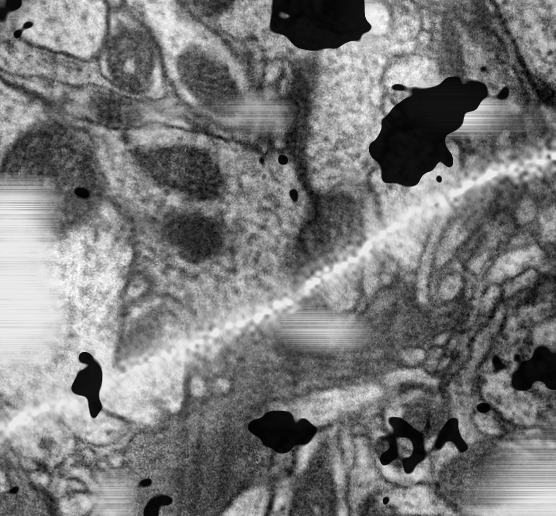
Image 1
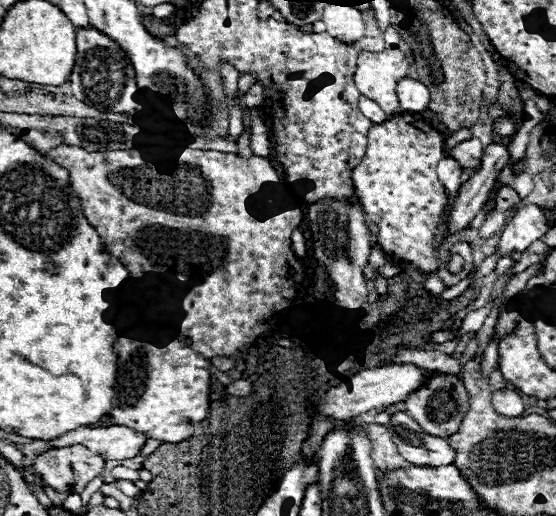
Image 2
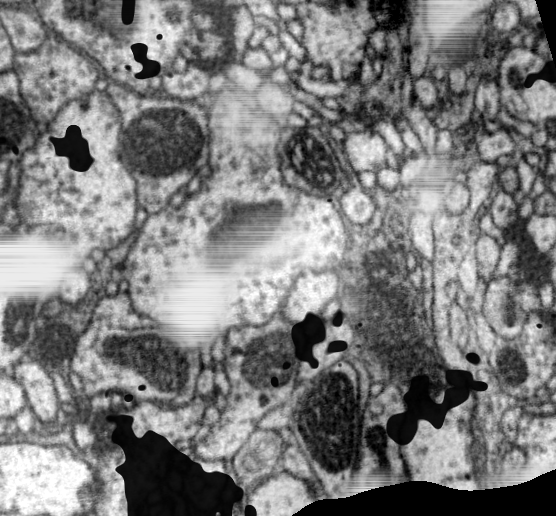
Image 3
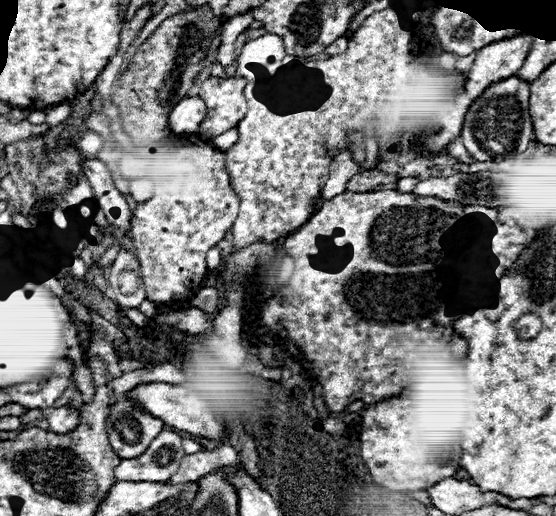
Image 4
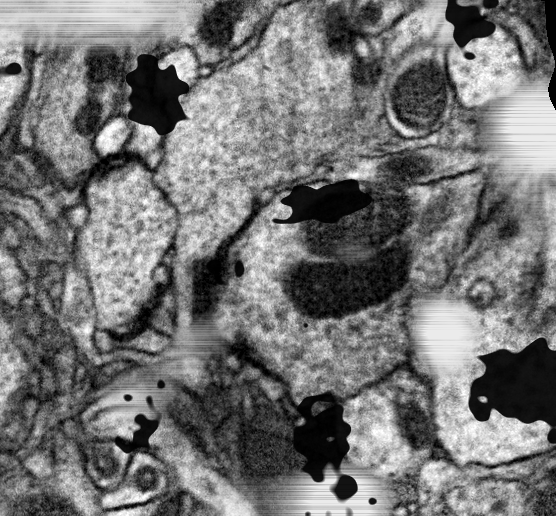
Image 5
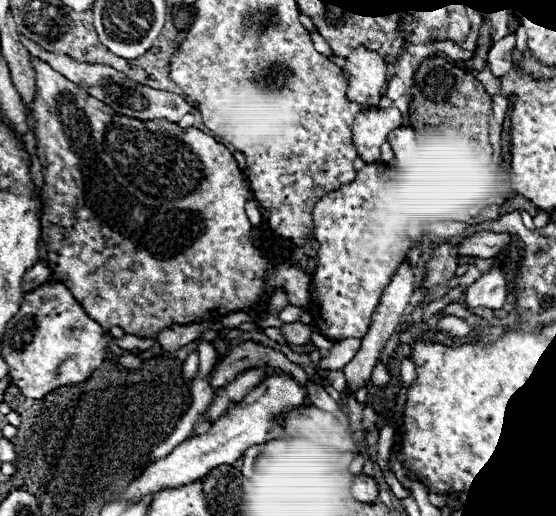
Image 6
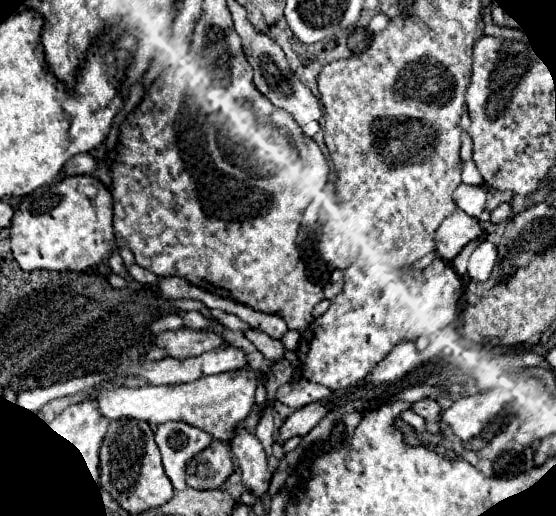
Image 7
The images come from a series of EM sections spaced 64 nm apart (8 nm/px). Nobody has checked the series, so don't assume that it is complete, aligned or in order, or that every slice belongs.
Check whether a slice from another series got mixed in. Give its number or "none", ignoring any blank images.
3

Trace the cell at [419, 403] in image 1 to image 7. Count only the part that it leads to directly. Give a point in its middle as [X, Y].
[207, 469]

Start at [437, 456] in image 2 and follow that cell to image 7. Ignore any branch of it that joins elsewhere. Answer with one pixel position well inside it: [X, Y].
[177, 441]

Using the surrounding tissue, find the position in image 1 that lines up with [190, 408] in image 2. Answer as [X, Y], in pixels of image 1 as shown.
[167, 400]

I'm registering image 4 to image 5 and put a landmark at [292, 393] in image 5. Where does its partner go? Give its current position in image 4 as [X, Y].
[326, 395]

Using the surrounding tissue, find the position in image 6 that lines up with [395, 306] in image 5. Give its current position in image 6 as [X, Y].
[83, 223]

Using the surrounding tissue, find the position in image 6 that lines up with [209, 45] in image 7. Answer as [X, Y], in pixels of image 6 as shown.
[57, 108]

